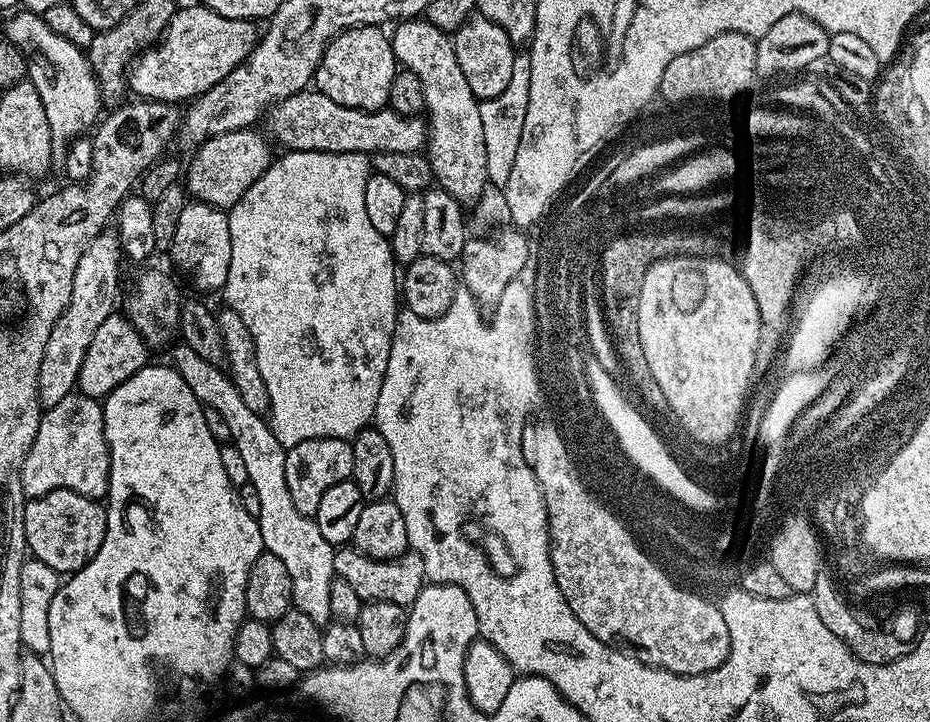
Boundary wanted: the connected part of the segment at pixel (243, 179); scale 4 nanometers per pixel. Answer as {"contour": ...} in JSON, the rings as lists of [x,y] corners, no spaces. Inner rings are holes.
{"contour":[[[251,127],[218,134],[193,151],[196,153],[192,161],[186,164],[186,191],[193,201],[227,210],[236,205],[238,198],[242,198],[250,186],[254,186],[274,159],[269,137],[263,131],[256,131],[255,127]]]}

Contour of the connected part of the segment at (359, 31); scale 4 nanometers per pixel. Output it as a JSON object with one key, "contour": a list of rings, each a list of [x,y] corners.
{"contour":[[[361,26],[348,28],[345,32],[334,37],[326,46],[316,68],[314,77],[315,87],[326,98],[334,98],[342,106],[361,108],[374,112],[385,107],[390,94],[390,82],[394,82],[398,71],[398,61],[392,52],[392,41],[384,36],[379,27]]]}

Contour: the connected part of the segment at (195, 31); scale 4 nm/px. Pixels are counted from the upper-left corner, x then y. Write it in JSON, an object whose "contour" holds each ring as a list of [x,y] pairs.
{"contour":[[[192,2],[189,8],[177,7],[163,37],[135,57],[128,73],[129,89],[145,100],[191,102],[210,90],[210,86],[222,82],[230,70],[255,50],[256,28],[253,21],[222,18],[222,14],[214,14],[214,10],[204,8],[198,2]]]}

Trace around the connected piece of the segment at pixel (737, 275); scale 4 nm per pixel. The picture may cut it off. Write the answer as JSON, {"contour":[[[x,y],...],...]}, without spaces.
{"contour":[[[697,254],[694,256],[678,255],[668,256],[663,261],[654,262],[646,270],[644,281],[640,287],[640,297],[638,298],[638,330],[644,340],[644,352],[646,358],[652,364],[654,378],[659,380],[662,394],[667,394],[668,401],[672,408],[676,407],[678,419],[687,422],[686,427],[691,428],[692,433],[703,438],[719,438],[724,440],[724,432],[732,432],[734,414],[740,410],[741,396],[744,396],[742,389],[748,384],[748,379],[757,371],[756,364],[752,361],[752,352],[760,348],[760,323],[762,317],[753,303],[750,286],[744,280],[744,276],[737,265],[732,262],[721,262],[719,259]]]}

